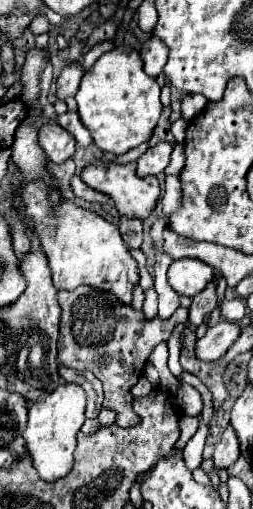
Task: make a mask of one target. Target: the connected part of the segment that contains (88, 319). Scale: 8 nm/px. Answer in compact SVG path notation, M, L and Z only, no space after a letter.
M79 286L71 292L59 290L57 296L61 306L59 364L93 372L103 382L103 406L117 412L115 424L123 428L137 424L137 414L131 410L133 396L129 394L129 390L143 376L143 366L153 348L159 342L169 340L173 328L187 320L187 308L179 308L169 322L157 318L149 322L145 320L143 312L137 312L131 306L123 306L113 294L101 292L97 288Z

